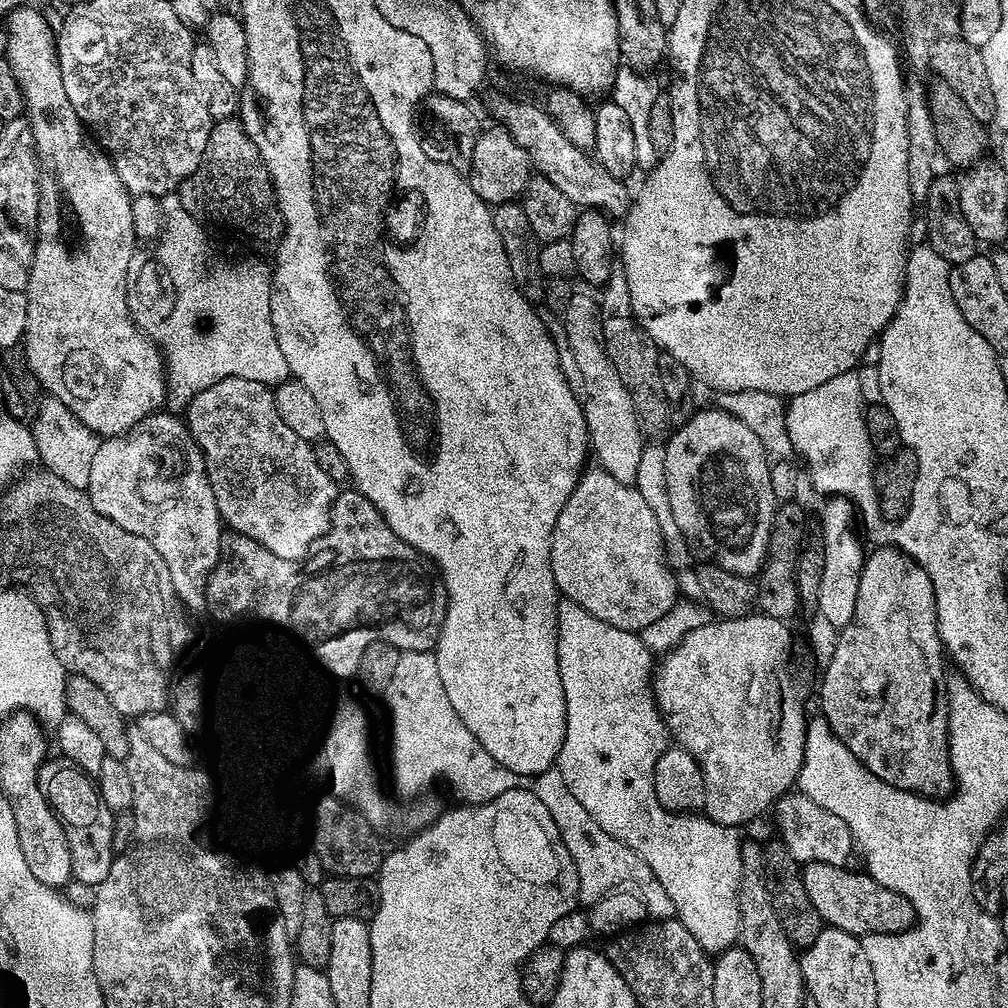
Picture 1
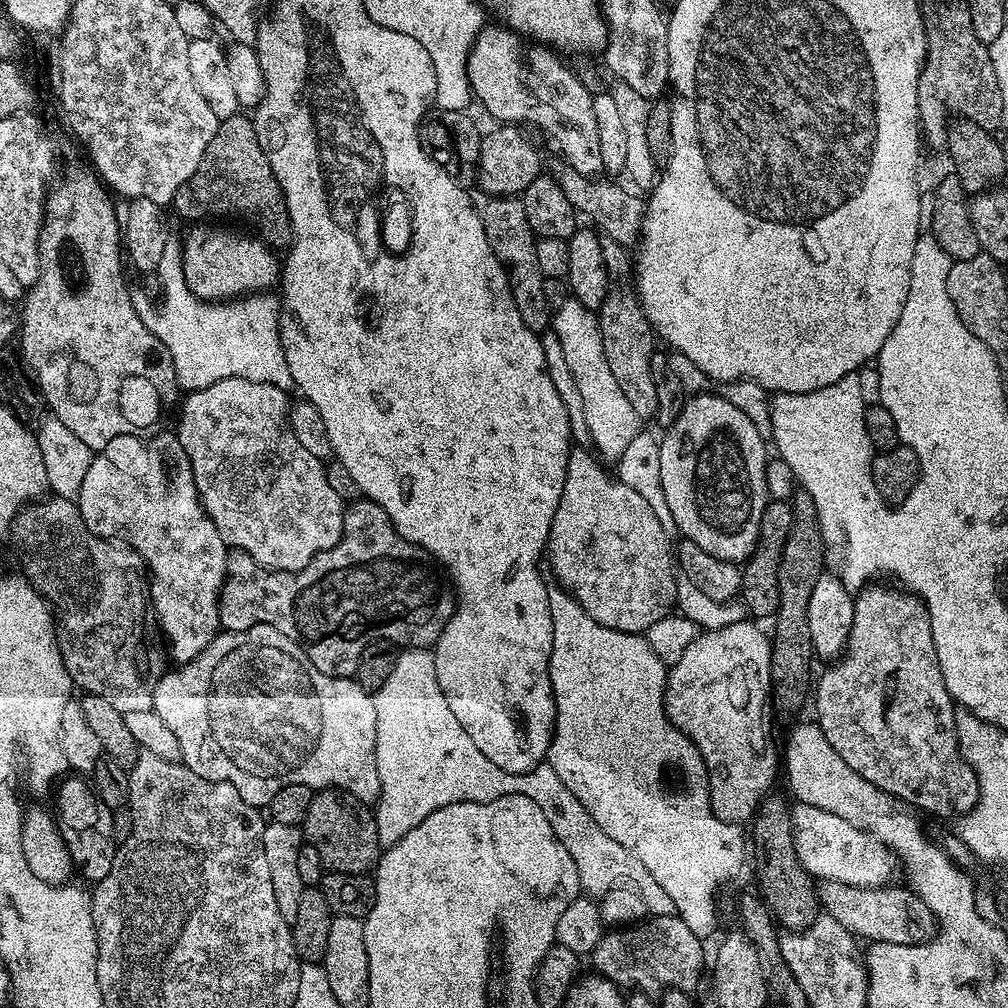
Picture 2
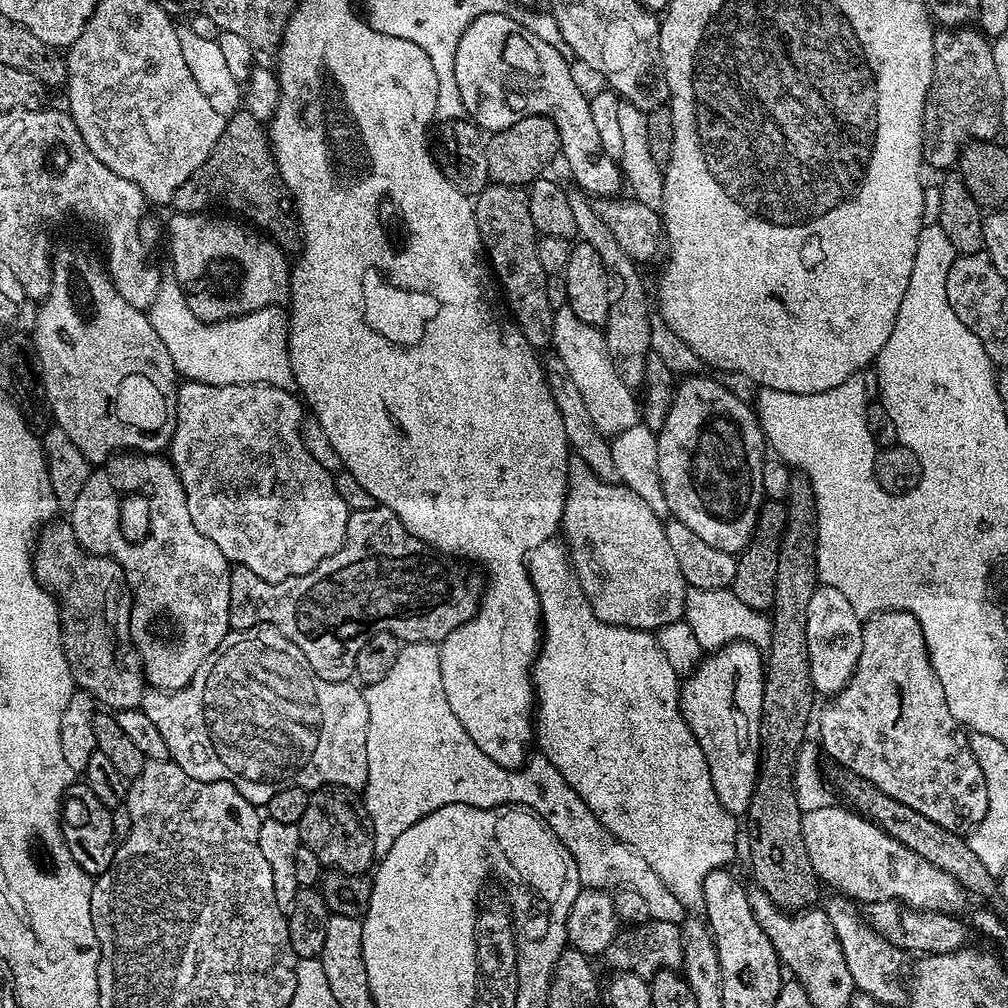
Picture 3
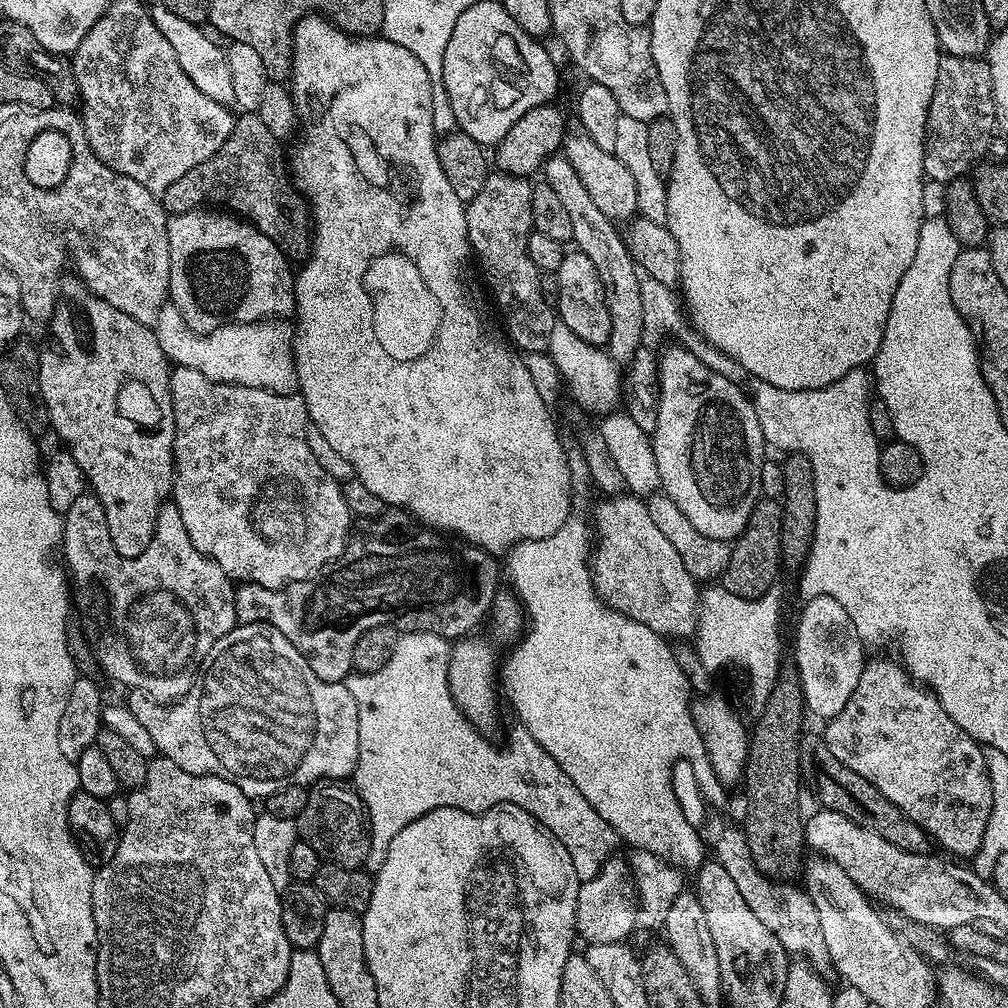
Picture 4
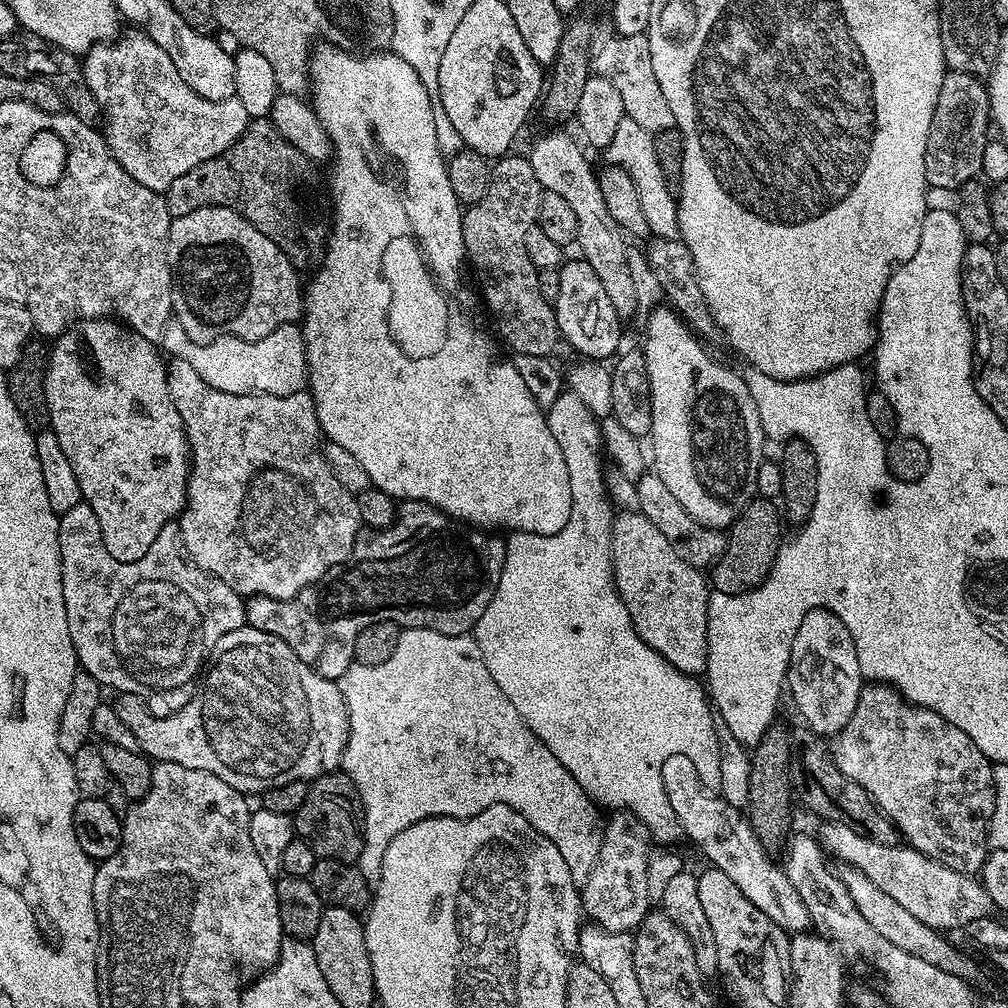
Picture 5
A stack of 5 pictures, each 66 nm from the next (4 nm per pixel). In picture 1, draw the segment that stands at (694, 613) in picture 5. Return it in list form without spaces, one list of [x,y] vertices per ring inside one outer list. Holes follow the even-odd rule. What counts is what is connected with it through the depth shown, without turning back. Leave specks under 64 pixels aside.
[[[599,466],[585,467],[570,498],[566,498],[566,506],[562,506],[562,514],[558,514],[558,522],[554,522],[550,566],[557,593],[565,601],[582,606],[582,610],[610,626],[618,626],[618,630],[638,634],[646,626],[658,622],[658,618],[678,603],[676,575],[664,553],[662,530],[658,530],[658,518],[654,518],[650,502],[638,494],[635,486],[618,482]]]

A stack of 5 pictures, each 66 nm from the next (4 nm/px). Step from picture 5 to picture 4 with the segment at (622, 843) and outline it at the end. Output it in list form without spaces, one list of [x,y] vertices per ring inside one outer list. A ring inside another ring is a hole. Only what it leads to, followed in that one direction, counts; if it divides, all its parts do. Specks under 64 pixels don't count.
[[[614,854],[608,857],[594,878],[580,883],[575,906],[575,924],[577,935],[582,940],[584,938],[585,943],[623,943],[633,930],[638,914],[640,915],[638,893],[631,880],[631,865],[626,858],[624,860],[618,856]]]

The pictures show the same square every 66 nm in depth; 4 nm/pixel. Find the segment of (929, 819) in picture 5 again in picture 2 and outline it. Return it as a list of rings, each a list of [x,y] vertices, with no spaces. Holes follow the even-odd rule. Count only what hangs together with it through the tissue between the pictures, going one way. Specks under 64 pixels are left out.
[[[876,582],[855,593],[853,625],[847,647],[838,660],[840,665],[836,669],[826,669],[814,684],[814,720],[822,734],[826,734],[826,742],[838,750],[838,758],[842,758],[850,770],[866,778],[866,782],[932,816],[963,818],[978,802],[980,787],[974,770],[960,752],[956,733],[958,708],[946,690],[938,666],[928,611],[919,596],[891,587],[883,588]]]

